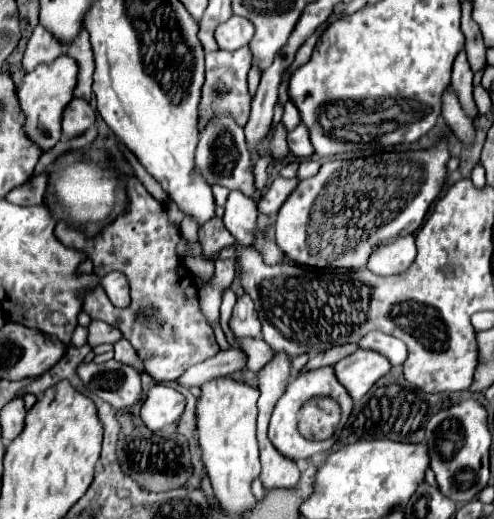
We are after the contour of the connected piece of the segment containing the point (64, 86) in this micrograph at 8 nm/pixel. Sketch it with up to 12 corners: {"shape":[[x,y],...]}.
{"shape":[[60,55],[24,75],[24,133],[42,151],[60,141],[76,61]]}

